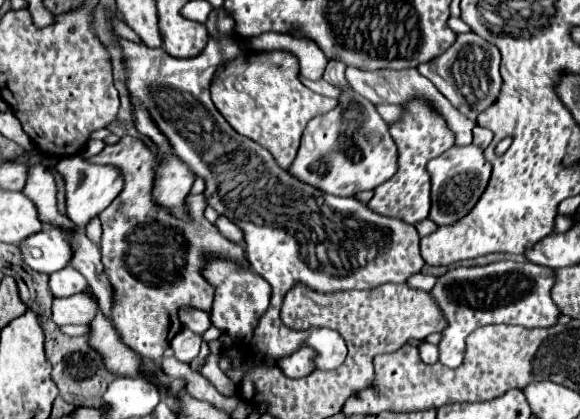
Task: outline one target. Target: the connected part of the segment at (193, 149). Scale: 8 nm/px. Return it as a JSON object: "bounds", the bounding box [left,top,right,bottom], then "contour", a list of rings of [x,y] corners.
{"bounds":[112,34,424,370],"contour":[[[112,34],[114,44],[122,50],[122,62],[124,62],[124,74],[126,74],[126,88],[130,92],[130,100],[134,104],[144,104],[148,108],[148,114],[152,120],[156,120],[156,126],[164,136],[168,136],[168,142],[172,144],[172,152],[200,178],[206,182],[206,202],[222,216],[232,220],[242,232],[244,232],[244,244],[246,244],[246,260],[250,262],[252,270],[260,274],[270,286],[272,286],[272,298],[266,314],[260,318],[254,338],[250,346],[260,358],[272,358],[280,360],[284,356],[290,356],[292,352],[300,350],[300,346],[310,346],[316,352],[314,368],[316,370],[336,370],[344,358],[346,358],[346,344],[340,342],[340,336],[322,336],[322,334],[308,334],[308,332],[288,332],[288,328],[280,322],[280,306],[286,296],[286,292],[296,286],[304,284],[312,288],[314,292],[348,292],[348,290],[372,290],[382,284],[404,284],[408,276],[420,272],[424,266],[424,260],[420,256],[420,238],[414,226],[378,216],[376,212],[368,210],[366,204],[358,202],[356,198],[340,198],[332,194],[322,192],[314,186],[308,186],[294,176],[290,176],[286,170],[282,170],[278,164],[274,164],[274,158],[266,148],[260,144],[240,136],[236,130],[232,130],[226,120],[216,112],[216,106],[210,100],[210,80],[216,72],[216,68],[222,62],[228,62],[242,54],[242,48],[236,40],[216,40],[210,38],[206,48],[200,52],[200,56],[194,56],[190,60],[176,60],[174,56],[168,56],[164,48],[148,48],[144,44],[132,42],[128,38],[122,38],[118,34]]]}

